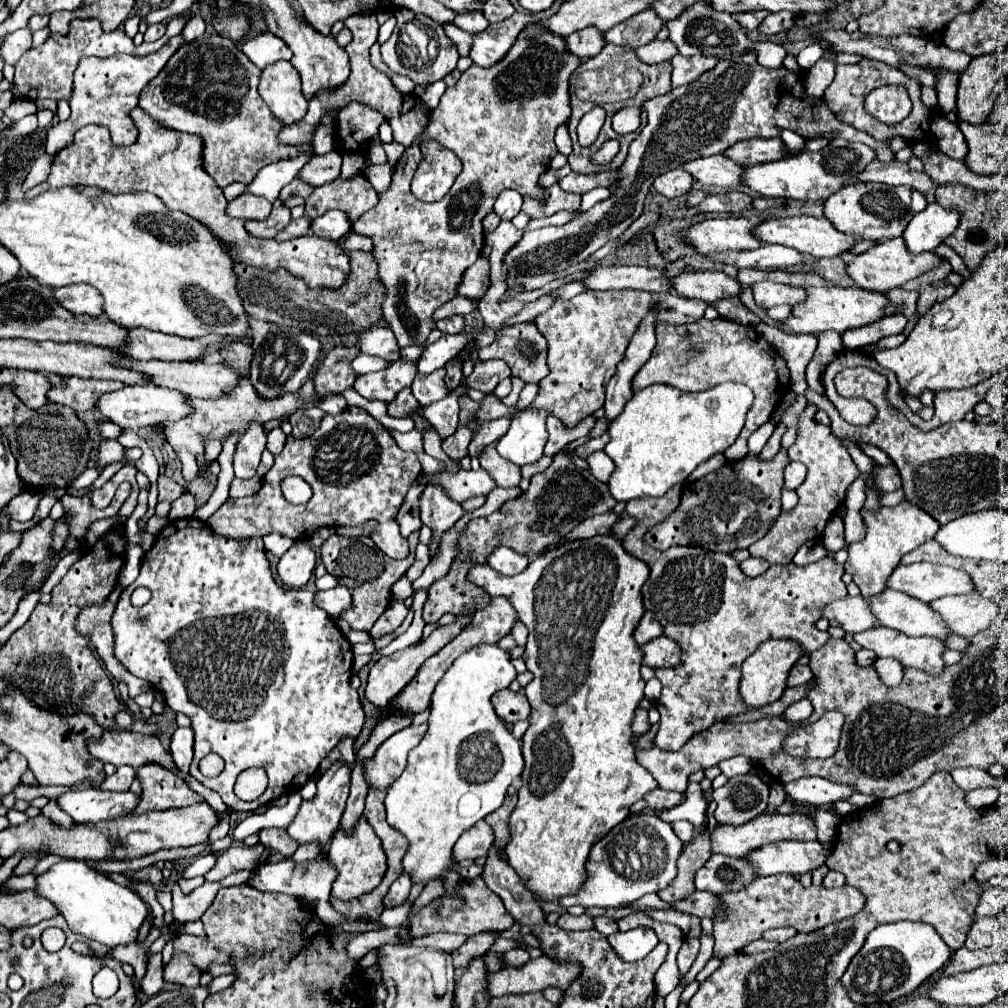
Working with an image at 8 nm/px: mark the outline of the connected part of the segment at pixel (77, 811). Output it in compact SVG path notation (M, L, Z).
M91 787L81 791L65 791L55 801L75 821L109 821L121 817L123 813L131 813L137 807L139 797L131 791L111 793Z

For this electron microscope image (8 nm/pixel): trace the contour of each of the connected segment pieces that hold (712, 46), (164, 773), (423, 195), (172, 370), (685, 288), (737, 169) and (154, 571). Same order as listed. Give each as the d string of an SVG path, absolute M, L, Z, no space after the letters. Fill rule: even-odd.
M697 1L691 7L687 7L677 19L667 21L667 29L669 29L669 39L677 45L679 53L685 57L707 55L707 57L725 59L725 57L735 57L735 55L743 55L743 53L755 53L759 65L777 69L783 65L783 57L787 55L781 45L775 45L771 41L749 39L747 31L735 21L735 17L731 13L715 11L707 1Z
M147 763L135 771L135 777L141 781L143 799L135 809L137 813L163 811L171 807L187 807L193 803L201 803L203 797L191 791L191 787L177 773L157 765Z
M431 143L431 169L415 171L411 191L421 201L439 201L451 189L461 169L461 159L455 153Z
M121 359L117 363L117 367L125 367L125 369L133 369L139 371L143 375L147 375L151 379L153 385L157 387L165 387L165 389L177 389L187 397L197 397L197 399L215 399L221 397L225 393L225 389L235 387L239 383L239 375L231 369L227 369L221 363L213 363L207 365L203 361L135 361L135 359Z
M685 271L671 279L671 287L681 297L701 299L707 303L735 297L741 291L739 283L721 271Z
M711 155L693 159L681 165L695 181L701 185L719 185L725 189L743 189L739 185L739 173L743 173L741 165L735 165L731 159L723 155Z
M195 517L189 519L177 519L177 521L169 521L163 531L157 535L153 547L145 553L143 563L141 563L141 573L137 577L137 581L133 585L129 585L117 603L117 609L113 613L111 619L112 628L115 635L114 654L120 661L121 665L135 677L145 679L153 685L153 689L157 689L159 693L165 693L165 703L179 713L185 713L191 719L191 727L195 731L195 757L191 761L191 775L205 787L217 791L221 795L221 799L233 809L233 811L255 811L261 805L267 805L271 801L275 801L281 795L287 795L295 789L301 789L317 771L321 759L327 757L327 753L339 743L339 737L351 735L357 737L363 721L365 721L365 713L361 709L359 703L359 695L357 691L351 689L351 667L353 667L353 653L351 653L351 645L347 641L347 637L335 627L335 621L323 613L323 609L319 609L313 603L313 593L311 591L299 591L299 589L283 589L273 581L271 569L269 569L269 561L265 557L265 547L261 537L251 537L251 539L227 539L223 535L217 535L205 521L199 521ZM137 587L147 587L151 591L151 599L149 603L145 603L143 607L133 607L129 597L133 593L133 589ZM207 753L217 753L223 757L225 761L225 769L219 777L207 779L201 775L199 771L199 759L205 757ZM251 767L263 767L267 777L269 777L269 787L267 791L255 799L255 801L239 801L233 793L233 785L235 779L241 771L251 769Z

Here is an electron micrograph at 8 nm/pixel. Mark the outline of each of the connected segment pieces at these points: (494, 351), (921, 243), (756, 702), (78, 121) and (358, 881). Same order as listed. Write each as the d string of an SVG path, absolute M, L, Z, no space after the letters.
M511 327L497 331L495 341L479 349L479 361L489 359L503 359L511 367L513 377L525 383L539 383L549 373L545 353L539 353L539 347L523 347L523 335L517 333L515 337Z
M937 203L927 205L925 211L917 213L907 225L903 237L911 253L933 251L945 237L949 237L959 225L959 211L947 211Z
M767 639L763 641L757 651L753 655L749 655L743 663L743 669L741 669L741 695L743 695L743 701L749 705L749 707L765 707L773 701L777 701L785 687L787 687L787 675L791 671L791 667L803 657L803 649L797 641L793 639Z
M175 35L159 51L149 53L145 57L131 57L125 53L117 53L107 59L83 57L75 71L75 89L73 89L73 97L69 101L71 117L63 123L53 125L47 131L47 153L55 155L59 149L63 149L63 145L71 143L71 137L77 133L79 127L85 127L91 123L107 127L111 131L111 139L115 145L121 145L121 147L131 145L137 137L137 129L135 129L133 121L129 119L129 111L133 107L137 107L137 97L139 97L143 85L147 85L147 81L151 81L151 77L155 77L163 69L163 65L169 61L169 57L183 43L185 43L183 35Z
M363 815L359 817L359 821L357 821L357 825L353 827L351 833L347 833L343 827L339 827L339 831L335 833L335 837L333 837L331 845L329 845L327 857L337 867L337 873L339 873L335 883L333 883L331 895L339 897L343 901L361 897L363 893L375 889L381 883L381 879L383 879L385 853L383 853L379 837L375 835L375 831L371 829L371 825L365 821Z

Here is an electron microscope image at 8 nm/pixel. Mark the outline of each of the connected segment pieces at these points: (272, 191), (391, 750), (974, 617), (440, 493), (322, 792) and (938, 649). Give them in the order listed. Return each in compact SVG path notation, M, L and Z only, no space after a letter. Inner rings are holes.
M299 153L299 155L291 157L291 159L279 159L279 161L273 161L273 163L265 165L255 175L255 179L247 185L247 191L255 193L255 195L261 195L267 201L275 201L279 191L297 177L299 169L309 159L311 159L309 153Z
M421 723L417 727L409 725L393 733L385 743L381 743L375 757L365 761L365 771L371 787L387 789L387 783L391 783L391 777L397 777L405 769L407 753L415 745L419 745L425 733L427 733L427 723Z
M977 593L941 597L931 601L929 607L939 613L951 633L967 639L991 627L999 615L999 607Z
M429 483L425 487L421 495L421 521L433 531L433 539L427 545L431 559L439 549L443 533L449 531L461 517L463 517L461 505L453 501L441 485Z
M335 761L317 781L317 793L311 801L303 801L299 807L299 813L295 815L295 819L291 821L291 825L287 827L287 833L297 839L299 843L307 843L307 841L319 841L321 849L325 849L325 845L329 843L329 839L333 837L333 833L339 827L343 809L345 809L345 801L349 797L349 785L351 785L351 767L345 765L343 761Z
M877 625L875 629L855 633L853 639L863 649L875 651L877 657L895 657L895 659L899 659L903 667L917 667L917 669L923 669L923 671L929 671L929 673L941 673L943 667L945 667L945 663L941 659L943 651L945 651L945 645L937 637L909 637L905 633L899 633L897 629Z

